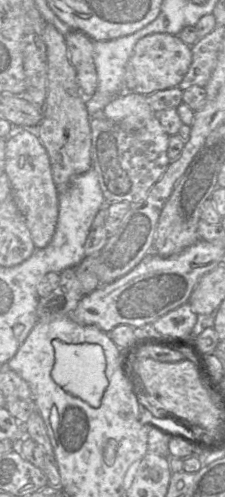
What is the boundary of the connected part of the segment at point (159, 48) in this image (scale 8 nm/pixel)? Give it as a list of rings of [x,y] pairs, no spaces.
[[[153,33],[141,38],[125,66],[124,90],[148,96],[156,91],[177,87],[192,62],[191,46],[177,35]]]

